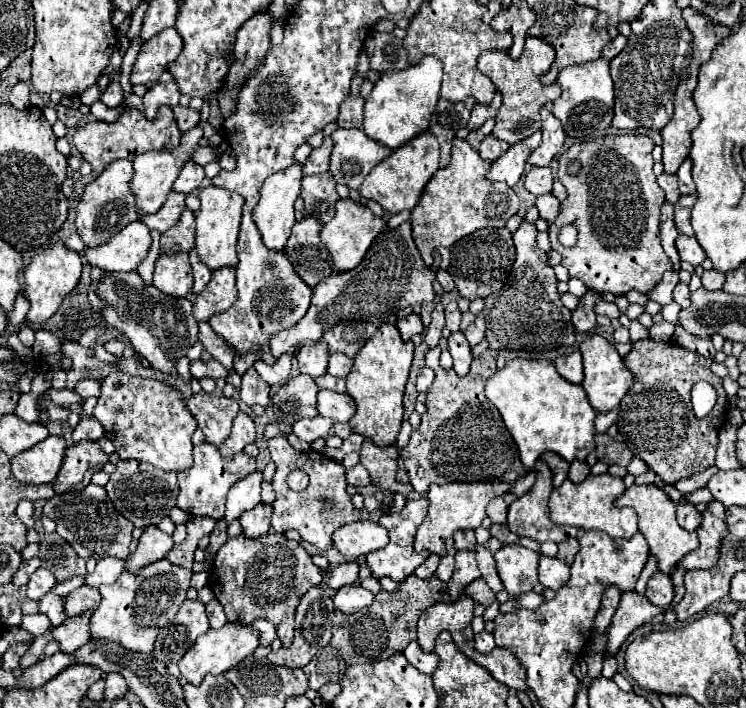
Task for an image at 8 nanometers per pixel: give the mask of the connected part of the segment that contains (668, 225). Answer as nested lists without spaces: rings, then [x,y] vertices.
[[[666,203],[662,205],[662,221],[660,221],[660,235],[662,235],[662,247],[666,251],[666,255],[670,257],[670,261],[676,265],[680,263],[680,257],[678,257],[678,251],[676,251],[676,237],[678,237],[678,231],[676,231],[676,225],[672,223],[672,215],[674,215],[674,205],[672,203]]]

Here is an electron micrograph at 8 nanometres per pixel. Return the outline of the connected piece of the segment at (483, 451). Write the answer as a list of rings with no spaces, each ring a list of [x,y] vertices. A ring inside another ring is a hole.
[[[440,347],[426,351],[426,365],[436,373],[428,389],[426,413],[422,423],[408,445],[402,449],[402,461],[414,491],[426,493],[432,483],[450,481],[508,481],[524,477],[528,471],[520,461],[518,447],[510,439],[498,409],[486,399],[484,385],[496,371],[494,359],[474,359],[466,377],[456,375],[454,369],[446,371],[438,363]]]

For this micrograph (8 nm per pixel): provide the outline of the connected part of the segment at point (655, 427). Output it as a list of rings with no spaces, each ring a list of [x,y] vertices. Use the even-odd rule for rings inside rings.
[[[642,339],[642,341],[636,341],[636,343],[632,343],[632,351],[624,357],[624,365],[634,373],[634,385],[630,387],[630,391],[624,395],[624,399],[622,399],[622,403],[620,403],[620,407],[618,407],[618,421],[616,421],[616,427],[618,427],[618,433],[620,433],[620,439],[628,445],[628,449],[632,451],[632,455],[634,457],[638,457],[638,459],[642,459],[664,483],[670,483],[670,485],[674,485],[676,481],[680,481],[680,479],[686,479],[686,477],[690,477],[690,475],[694,475],[694,473],[698,473],[698,471],[702,471],[702,469],[706,469],[706,467],[710,467],[710,465],[714,465],[714,455],[716,455],[716,445],[718,445],[718,423],[720,423],[720,419],[724,419],[724,415],[726,415],[726,409],[728,409],[728,397],[726,397],[726,393],[724,393],[724,389],[722,389],[722,379],[718,377],[718,375],[714,375],[712,373],[712,369],[710,369],[710,365],[712,365],[712,359],[708,359],[708,357],[702,357],[702,355],[698,355],[698,353],[692,353],[692,351],[686,351],[686,349],[682,349],[682,347],[678,347],[676,343],[656,343],[654,339]],[[698,381],[708,381],[710,385],[714,385],[716,389],[722,389],[722,391],[718,391],[718,403],[714,405],[714,409],[704,417],[704,419],[698,419],[696,415],[694,415],[694,411],[692,411],[692,403],[690,403],[690,389],[698,383]]]

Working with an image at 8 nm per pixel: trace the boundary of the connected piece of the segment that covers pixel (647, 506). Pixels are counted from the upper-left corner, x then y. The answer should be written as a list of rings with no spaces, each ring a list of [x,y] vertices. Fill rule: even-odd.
[[[632,485],[618,499],[616,507],[632,507],[638,513],[638,531],[648,541],[650,553],[656,555],[660,571],[670,575],[678,561],[682,561],[690,551],[698,547],[698,535],[684,531],[676,521],[676,503],[658,485]]]

